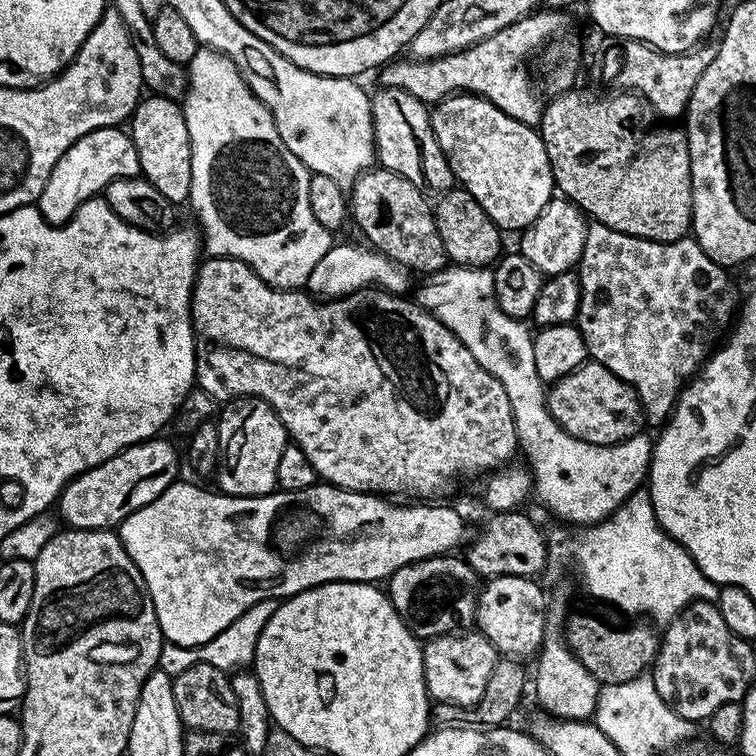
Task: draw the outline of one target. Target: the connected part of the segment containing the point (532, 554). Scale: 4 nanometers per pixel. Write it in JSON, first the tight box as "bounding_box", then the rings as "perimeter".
{"bounding_box":[466,510,549,578],"perimeter":[[[524,510],[498,512],[484,529],[475,533],[474,539],[467,545],[466,559],[476,575],[481,578],[494,576],[531,576],[539,577],[544,564],[549,563],[549,541],[544,540],[540,528],[524,513]]]}

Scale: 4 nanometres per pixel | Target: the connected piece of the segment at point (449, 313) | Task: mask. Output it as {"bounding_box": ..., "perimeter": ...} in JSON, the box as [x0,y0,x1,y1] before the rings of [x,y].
{"bounding_box":[418,268,653,526],"perimeter":[[[474,268],[471,270],[445,270],[434,272],[420,288],[418,303],[425,308],[446,330],[450,330],[478,358],[478,366],[482,366],[494,378],[502,382],[502,390],[506,390],[506,398],[510,398],[510,406],[514,410],[516,423],[516,439],[519,451],[524,452],[527,467],[532,474],[534,496],[537,496],[560,520],[569,520],[575,526],[595,526],[605,517],[617,512],[635,492],[645,487],[648,478],[648,467],[652,464],[653,437],[647,431],[634,434],[621,444],[591,444],[582,442],[582,438],[574,438],[558,426],[558,422],[550,414],[546,399],[546,385],[538,378],[538,369],[534,366],[533,333],[528,332],[529,325],[524,320],[516,320],[508,316],[498,306],[494,294],[493,269]]]}

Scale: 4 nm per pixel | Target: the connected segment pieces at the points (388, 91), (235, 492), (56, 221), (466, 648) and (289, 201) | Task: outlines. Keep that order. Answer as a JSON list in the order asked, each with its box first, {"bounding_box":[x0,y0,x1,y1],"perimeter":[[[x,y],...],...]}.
[{"bounding_box":[371,87,456,197],"perimeter":[[[381,87],[379,91],[377,96],[371,97],[379,167],[388,168],[394,174],[402,174],[406,182],[414,182],[414,186],[418,186],[418,190],[429,197],[443,196],[456,184],[456,176],[438,146],[438,138],[434,138],[429,105],[414,98],[414,94],[410,94],[405,88]]]},{"bounding_box":[215,398,290,496],"perimeter":[[[237,398],[227,405],[228,408],[219,413],[220,430],[220,462],[215,473],[215,487],[226,496],[265,496],[277,491],[278,461],[282,458],[282,450],[290,442],[290,437],[280,415],[265,400],[255,398]]]},{"bounding_box":[36,127,141,227],"perimeter":[[[121,127],[99,128],[83,135],[58,158],[42,188],[36,207],[49,225],[60,227],[72,220],[74,213],[87,200],[108,187],[110,181],[133,179],[141,173],[137,148],[131,135]]]},{"bounding_box":[423,630,498,708],"perimeter":[[[461,630],[449,636],[431,637],[423,649],[424,681],[433,701],[469,708],[481,700],[498,659],[496,648],[486,637],[476,630]]]},{"bounding_box":[182,47,334,290],"perimeter":[[[200,47],[194,54],[194,58],[186,66],[188,74],[188,91],[182,100],[184,117],[186,118],[186,130],[190,134],[192,143],[192,169],[190,170],[190,194],[188,200],[192,208],[196,211],[196,216],[200,219],[198,223],[199,231],[202,233],[202,248],[209,257],[229,256],[235,260],[246,262],[272,288],[282,288],[285,290],[300,290],[305,287],[310,278],[310,270],[318,266],[318,261],[326,250],[330,250],[334,243],[333,233],[327,232],[319,222],[314,219],[314,214],[310,211],[310,173],[297,156],[290,154],[286,150],[286,142],[282,142],[282,134],[278,134],[276,121],[272,119],[270,110],[259,100],[250,90],[250,86],[244,81],[244,75],[237,70],[234,62],[229,56],[224,56],[212,48]]]}]

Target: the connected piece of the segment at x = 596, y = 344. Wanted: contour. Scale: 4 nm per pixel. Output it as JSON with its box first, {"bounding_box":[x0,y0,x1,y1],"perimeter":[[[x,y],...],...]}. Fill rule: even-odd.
{"bounding_box":[575,222,737,425],"perimeter":[[[595,222],[588,225],[586,246],[578,265],[580,312],[575,325],[586,342],[589,357],[635,388],[649,425],[667,424],[680,389],[700,371],[713,351],[716,332],[723,333],[724,324],[731,325],[737,315],[736,288],[724,272],[727,271],[714,263],[694,238],[659,244],[610,230],[610,226]]]}

